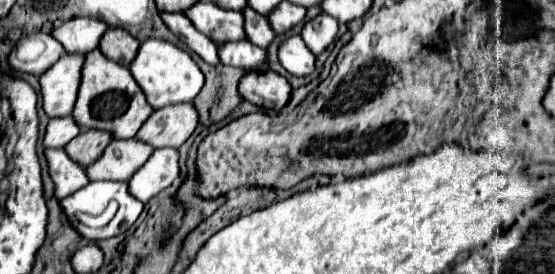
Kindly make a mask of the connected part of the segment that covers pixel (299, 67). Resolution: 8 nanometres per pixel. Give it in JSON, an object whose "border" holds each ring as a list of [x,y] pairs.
{"border":[[[292,36],[280,46],[278,58],[282,66],[294,76],[308,76],[316,68],[316,54],[308,50],[300,36]]]}

